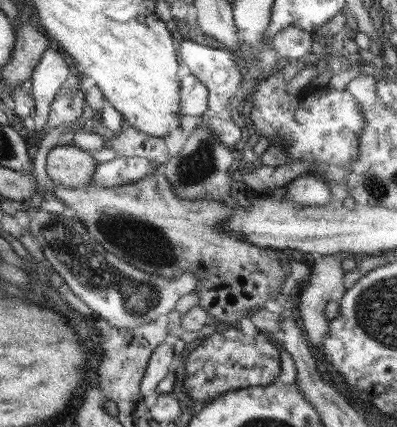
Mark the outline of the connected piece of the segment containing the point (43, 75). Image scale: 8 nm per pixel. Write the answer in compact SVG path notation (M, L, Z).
M47 47L34 67L27 85L35 106L32 115L34 134L26 139L31 145L34 145L32 141L40 141L44 136L50 103L53 101L56 91L59 91L63 85L67 73L70 73L69 67L63 59L63 54L59 53L59 49Z

